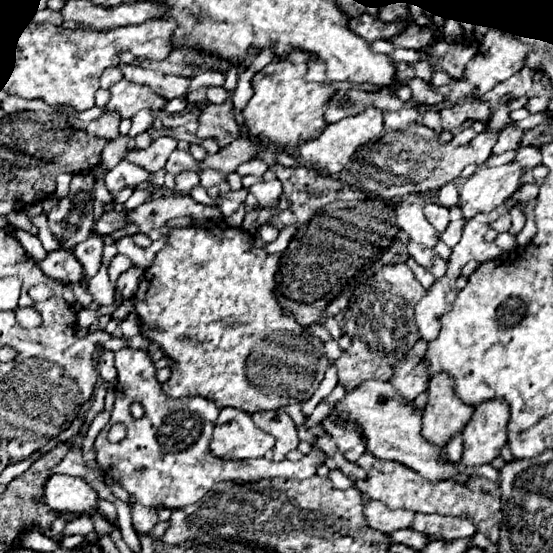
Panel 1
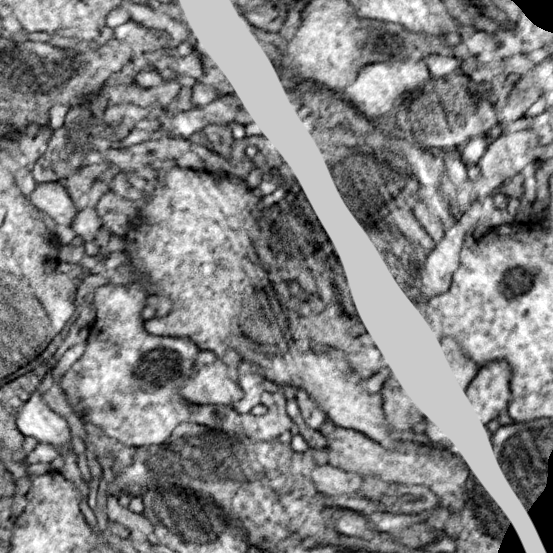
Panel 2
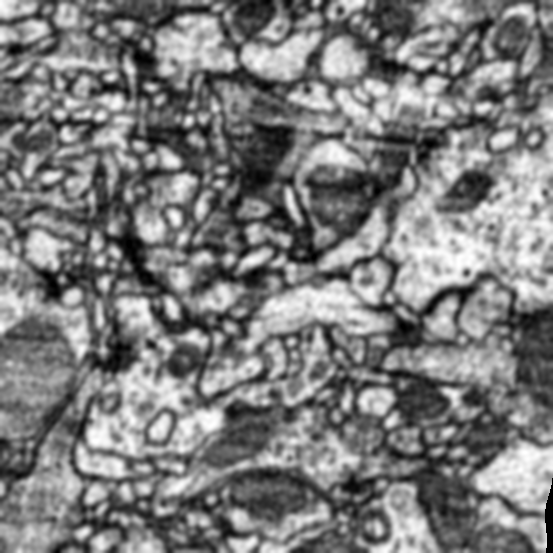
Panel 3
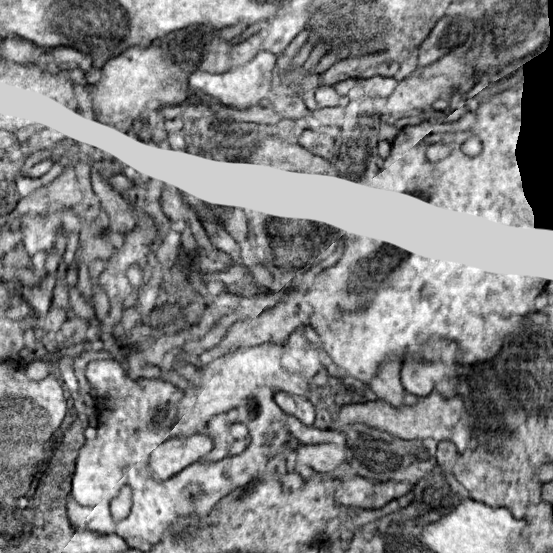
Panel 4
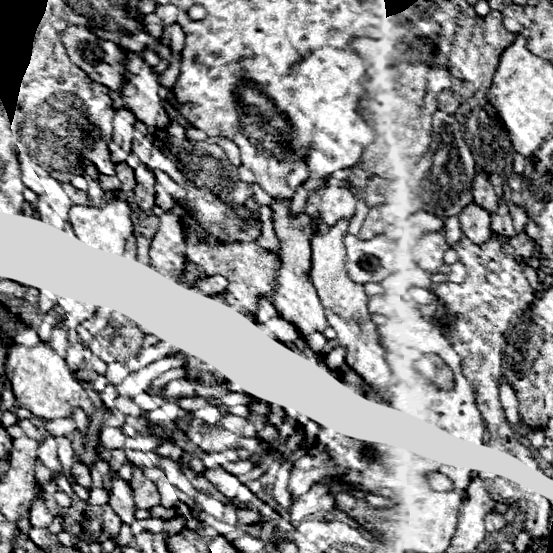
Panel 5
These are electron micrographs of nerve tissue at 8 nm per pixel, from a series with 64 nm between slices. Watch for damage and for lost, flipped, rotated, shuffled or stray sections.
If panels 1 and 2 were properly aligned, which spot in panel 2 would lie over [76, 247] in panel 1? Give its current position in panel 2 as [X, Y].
[65, 181]

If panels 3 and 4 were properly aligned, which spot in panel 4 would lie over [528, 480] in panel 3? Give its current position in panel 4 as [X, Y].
[483, 545]

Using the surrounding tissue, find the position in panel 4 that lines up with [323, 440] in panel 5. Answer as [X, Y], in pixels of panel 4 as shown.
[141, 384]

